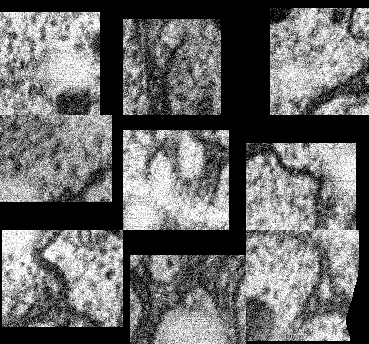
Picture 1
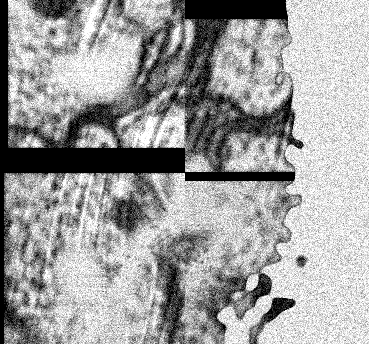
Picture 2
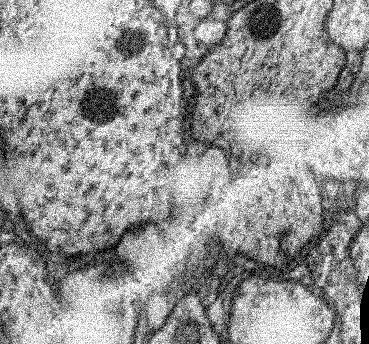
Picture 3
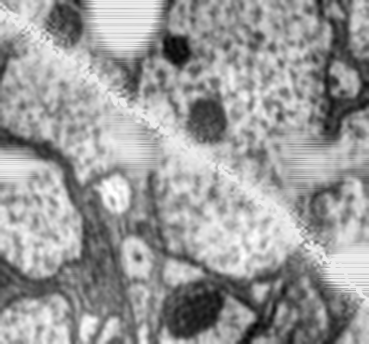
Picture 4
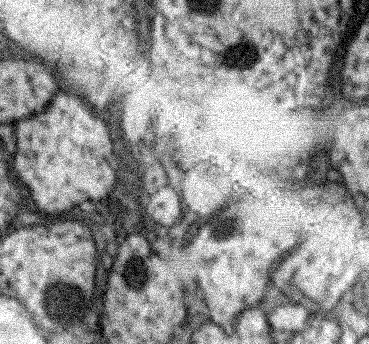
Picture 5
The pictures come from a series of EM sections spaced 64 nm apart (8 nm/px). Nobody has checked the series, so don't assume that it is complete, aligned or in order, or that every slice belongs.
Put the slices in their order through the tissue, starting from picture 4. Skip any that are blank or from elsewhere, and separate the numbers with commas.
4, 2, 3, 5, 1

